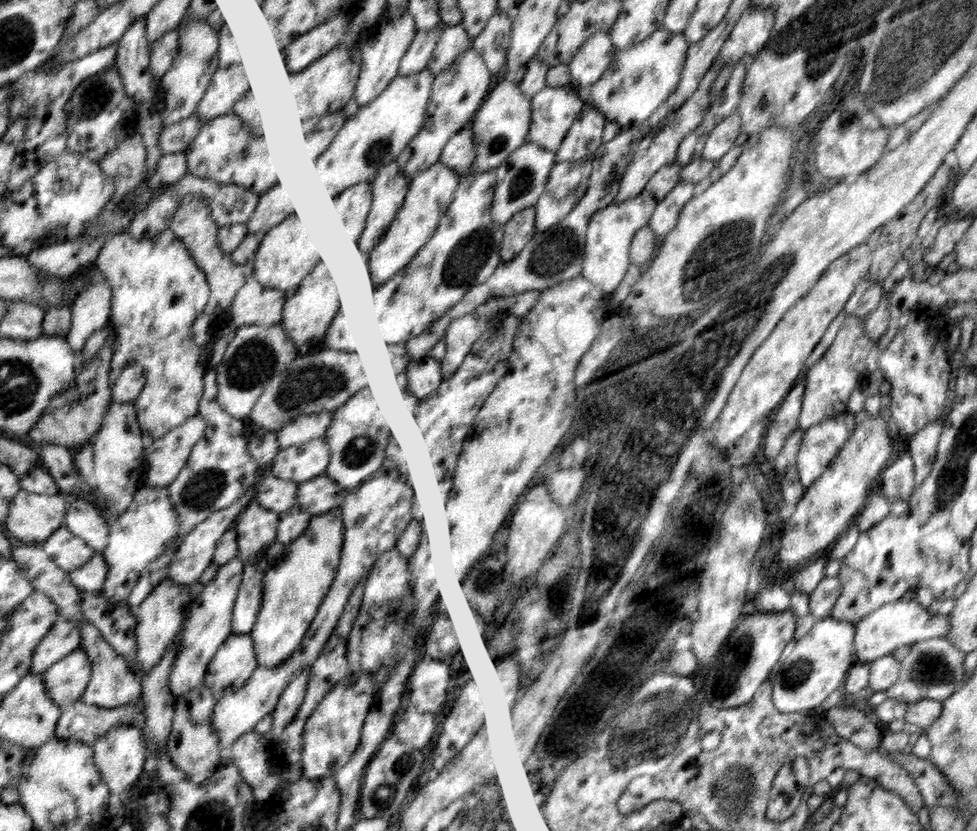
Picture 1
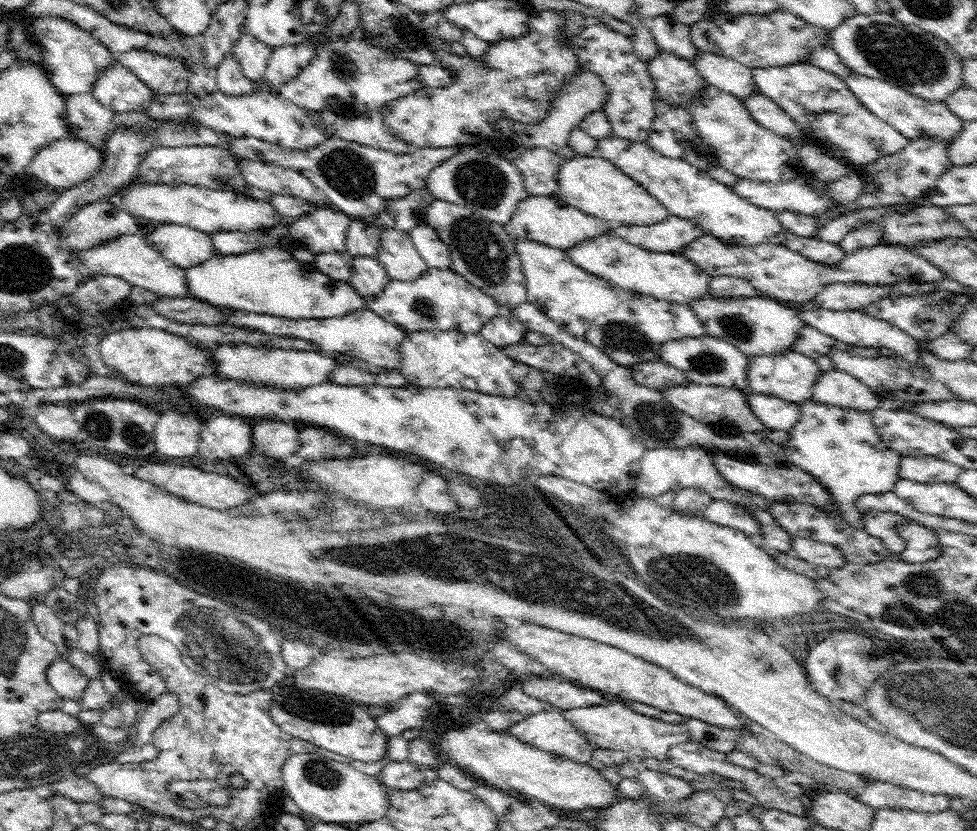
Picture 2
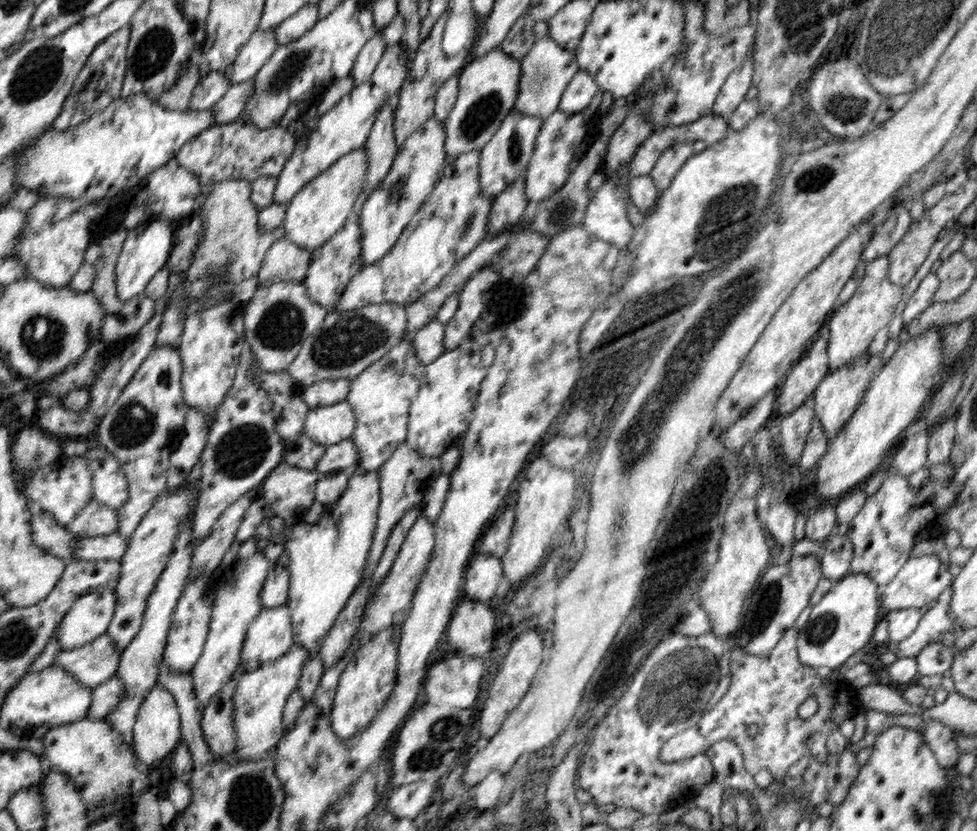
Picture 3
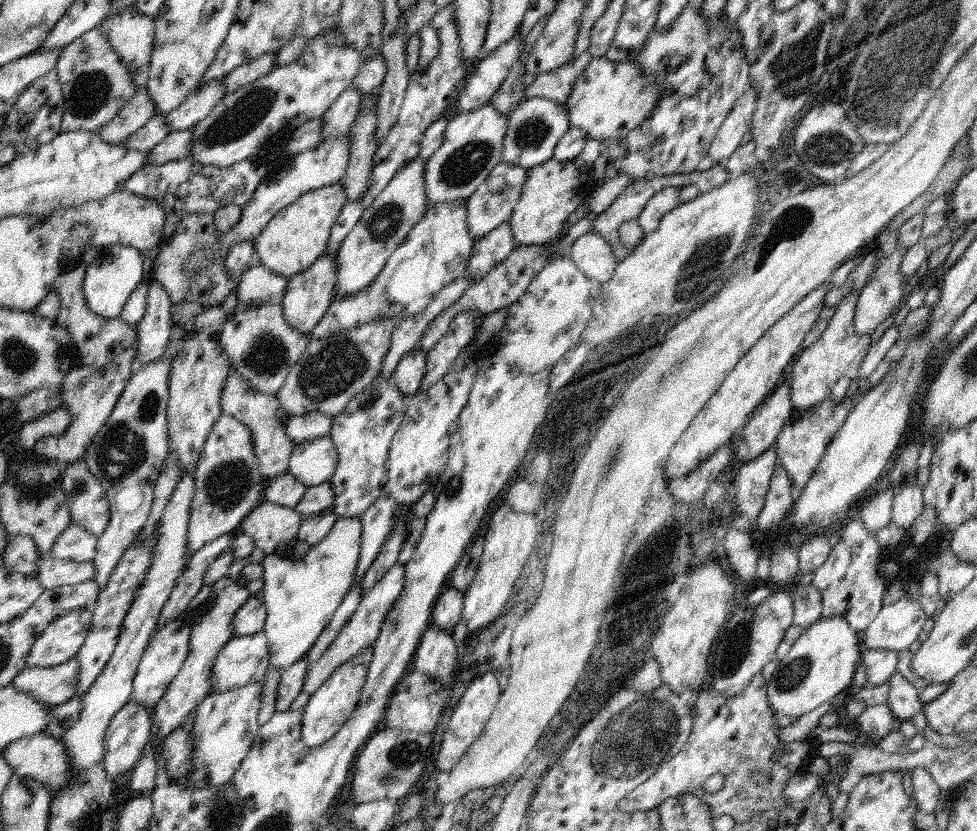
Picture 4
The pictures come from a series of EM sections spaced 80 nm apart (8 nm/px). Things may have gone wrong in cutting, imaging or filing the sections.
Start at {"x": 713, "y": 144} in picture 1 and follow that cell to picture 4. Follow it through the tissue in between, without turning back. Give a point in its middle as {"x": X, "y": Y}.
{"x": 729, "y": 137}

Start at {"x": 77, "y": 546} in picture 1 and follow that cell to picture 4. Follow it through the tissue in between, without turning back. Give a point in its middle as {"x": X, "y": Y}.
{"x": 75, "y": 544}

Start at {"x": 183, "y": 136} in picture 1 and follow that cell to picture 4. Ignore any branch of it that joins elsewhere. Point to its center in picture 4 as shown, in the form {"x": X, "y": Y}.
{"x": 157, "y": 129}

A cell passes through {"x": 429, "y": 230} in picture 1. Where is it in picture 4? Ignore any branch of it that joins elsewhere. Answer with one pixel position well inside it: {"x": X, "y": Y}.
{"x": 381, "y": 230}

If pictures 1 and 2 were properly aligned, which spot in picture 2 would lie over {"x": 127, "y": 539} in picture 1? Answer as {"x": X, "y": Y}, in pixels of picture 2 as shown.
{"x": 277, "y": 115}

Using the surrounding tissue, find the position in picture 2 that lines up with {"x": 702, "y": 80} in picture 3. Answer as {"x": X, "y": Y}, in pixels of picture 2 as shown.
{"x": 824, "y": 523}

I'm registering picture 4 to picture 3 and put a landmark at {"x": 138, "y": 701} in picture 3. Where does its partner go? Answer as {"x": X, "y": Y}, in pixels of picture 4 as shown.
{"x": 107, "y": 721}

